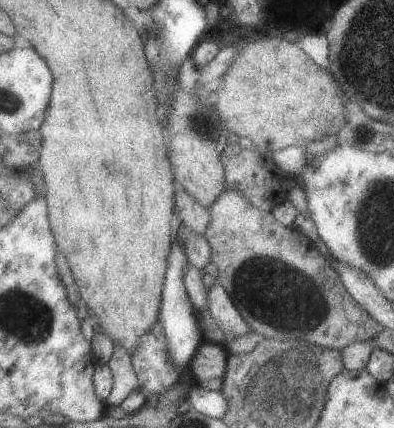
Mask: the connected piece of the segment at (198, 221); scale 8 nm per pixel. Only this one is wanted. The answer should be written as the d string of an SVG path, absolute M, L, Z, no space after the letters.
M178 186L177 218L191 229L204 235L211 221L210 209L202 204L192 193Z

